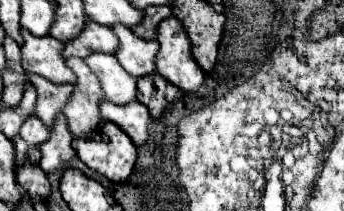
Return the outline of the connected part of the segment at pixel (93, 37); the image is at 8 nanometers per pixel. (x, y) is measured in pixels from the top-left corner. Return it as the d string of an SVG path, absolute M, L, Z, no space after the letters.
M90 20L76 40L66 42L64 58L70 58L70 56L86 58L94 52L116 54L116 50L118 50L118 36L112 32L112 28Z

